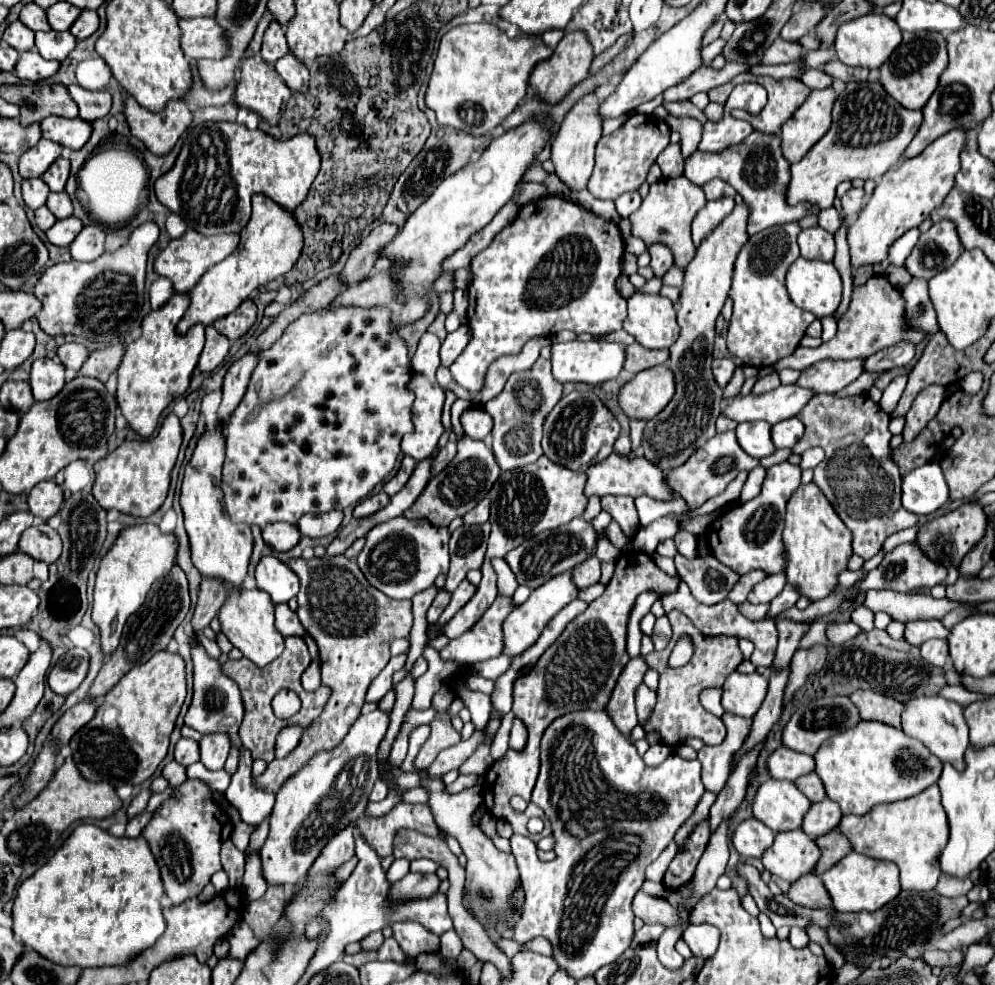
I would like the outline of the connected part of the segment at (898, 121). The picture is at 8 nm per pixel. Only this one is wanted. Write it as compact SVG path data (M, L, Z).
M878 81L846 83L846 89L838 95L832 107L832 127L828 129L828 133L816 145L812 145L812 149L802 157L802 161L798 161L796 165L790 165L790 183L786 189L786 203L788 205L812 203L818 209L832 207L832 201L836 197L836 187L842 181L876 179L876 177L882 177L890 167L894 167L904 157L904 151L914 139L920 125L922 125L922 111L908 111L900 107L900 103L892 101L892 97L884 93Z

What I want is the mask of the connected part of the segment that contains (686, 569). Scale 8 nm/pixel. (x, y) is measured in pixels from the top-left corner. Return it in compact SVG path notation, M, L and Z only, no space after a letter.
M678 553L674 557L674 563L678 577L690 587L692 595L706 605L716 605L724 601L740 577L712 555L686 559Z

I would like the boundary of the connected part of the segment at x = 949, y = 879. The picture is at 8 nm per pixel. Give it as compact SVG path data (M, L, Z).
M942 873L936 889L942 893L942 895L948 895L948 897L958 897L958 895L966 895L970 889L972 889L972 881L968 877L960 879L960 877L954 877L954 875L948 875L948 873Z

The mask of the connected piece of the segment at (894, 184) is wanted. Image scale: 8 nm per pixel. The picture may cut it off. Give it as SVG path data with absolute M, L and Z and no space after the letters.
M964 129L950 131L950 133L942 135L942 137L938 137L936 141L932 141L920 155L902 161L900 167L888 171L882 177L882 181L876 185L870 201L866 203L866 207L860 211L858 219L848 229L848 245L850 245L850 265L852 265L852 269L858 269L862 265L882 263L888 257L888 247L898 237L902 237L908 229L918 227L930 215L932 209L942 205L944 197L954 187L954 175L956 175L956 169L960 169L960 149L962 147L964 147Z

